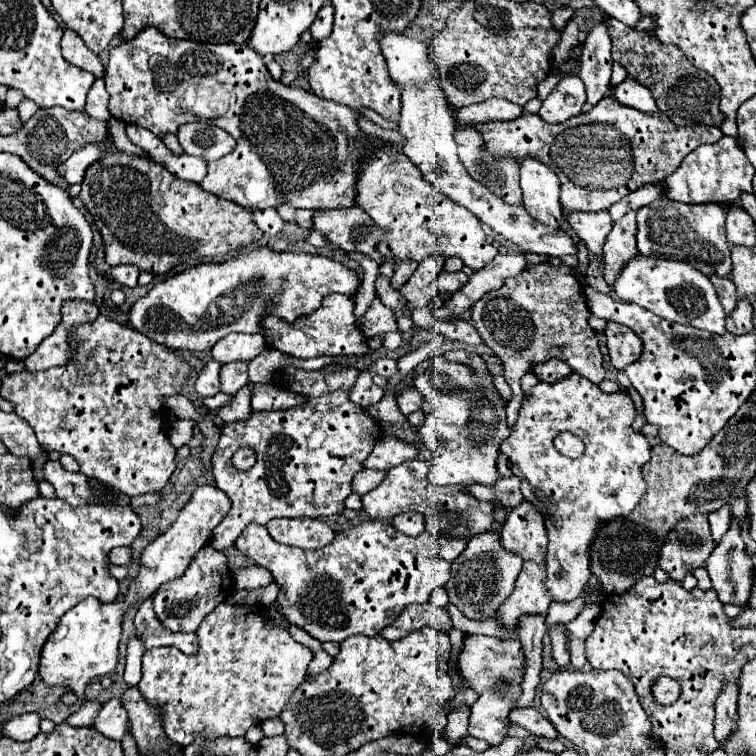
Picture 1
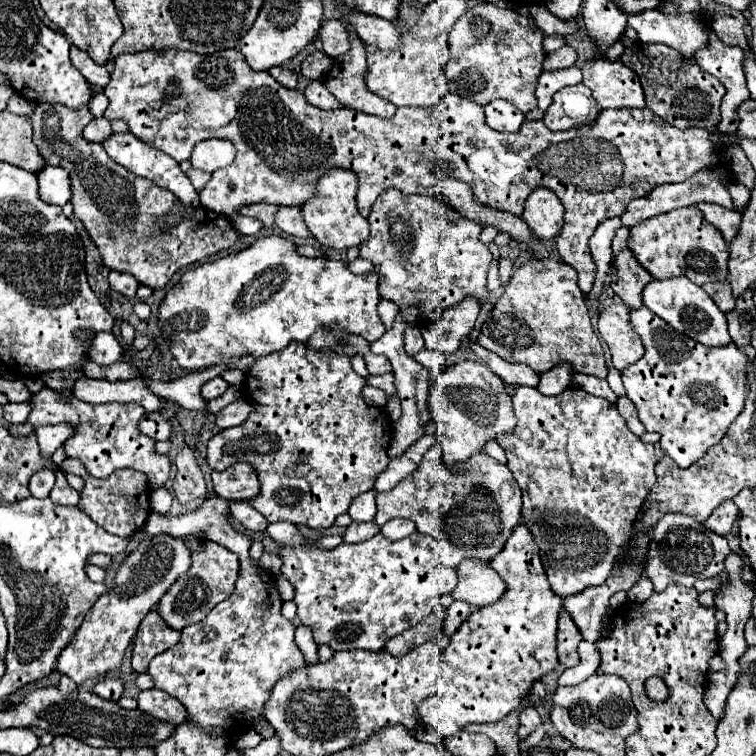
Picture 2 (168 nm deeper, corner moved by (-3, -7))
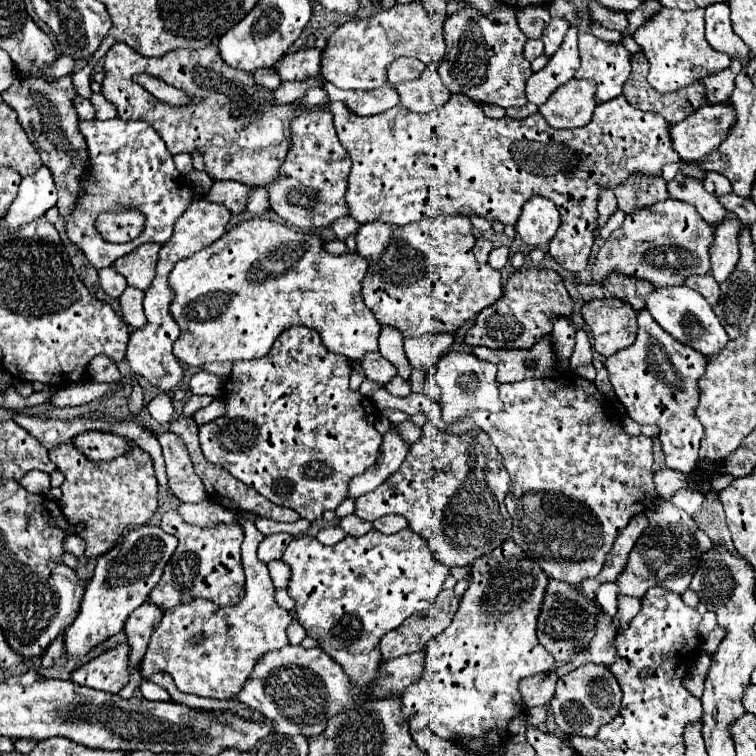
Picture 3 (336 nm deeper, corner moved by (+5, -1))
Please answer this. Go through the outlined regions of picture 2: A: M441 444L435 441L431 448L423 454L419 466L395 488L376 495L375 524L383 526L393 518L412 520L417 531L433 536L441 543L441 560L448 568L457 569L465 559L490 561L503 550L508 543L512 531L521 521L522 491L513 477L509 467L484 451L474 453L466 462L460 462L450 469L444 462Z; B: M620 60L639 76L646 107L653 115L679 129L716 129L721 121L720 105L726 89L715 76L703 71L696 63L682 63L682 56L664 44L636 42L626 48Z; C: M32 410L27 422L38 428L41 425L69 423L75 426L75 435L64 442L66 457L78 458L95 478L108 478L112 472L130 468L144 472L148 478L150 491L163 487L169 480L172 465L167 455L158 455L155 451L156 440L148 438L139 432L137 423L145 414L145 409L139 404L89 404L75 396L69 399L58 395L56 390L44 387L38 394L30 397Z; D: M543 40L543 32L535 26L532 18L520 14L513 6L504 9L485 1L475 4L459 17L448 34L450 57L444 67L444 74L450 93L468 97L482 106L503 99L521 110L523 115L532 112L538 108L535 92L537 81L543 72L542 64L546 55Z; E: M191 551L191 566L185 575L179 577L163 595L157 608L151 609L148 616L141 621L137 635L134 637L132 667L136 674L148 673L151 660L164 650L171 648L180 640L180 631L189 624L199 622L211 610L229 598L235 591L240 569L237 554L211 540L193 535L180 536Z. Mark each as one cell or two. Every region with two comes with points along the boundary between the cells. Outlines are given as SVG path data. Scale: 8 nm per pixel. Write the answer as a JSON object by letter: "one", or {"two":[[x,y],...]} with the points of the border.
{"A":"one","B":"one","C":"one","D":"one","E":{"two":[[157,608],[160,617],[168,625],[179,631]]}}

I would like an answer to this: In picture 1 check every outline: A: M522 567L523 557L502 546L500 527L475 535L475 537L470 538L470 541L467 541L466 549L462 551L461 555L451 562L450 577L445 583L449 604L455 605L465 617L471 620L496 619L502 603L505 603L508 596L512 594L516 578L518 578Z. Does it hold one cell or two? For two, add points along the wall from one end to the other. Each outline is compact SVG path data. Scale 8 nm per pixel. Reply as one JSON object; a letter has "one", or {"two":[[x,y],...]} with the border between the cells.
{"A":"one"}

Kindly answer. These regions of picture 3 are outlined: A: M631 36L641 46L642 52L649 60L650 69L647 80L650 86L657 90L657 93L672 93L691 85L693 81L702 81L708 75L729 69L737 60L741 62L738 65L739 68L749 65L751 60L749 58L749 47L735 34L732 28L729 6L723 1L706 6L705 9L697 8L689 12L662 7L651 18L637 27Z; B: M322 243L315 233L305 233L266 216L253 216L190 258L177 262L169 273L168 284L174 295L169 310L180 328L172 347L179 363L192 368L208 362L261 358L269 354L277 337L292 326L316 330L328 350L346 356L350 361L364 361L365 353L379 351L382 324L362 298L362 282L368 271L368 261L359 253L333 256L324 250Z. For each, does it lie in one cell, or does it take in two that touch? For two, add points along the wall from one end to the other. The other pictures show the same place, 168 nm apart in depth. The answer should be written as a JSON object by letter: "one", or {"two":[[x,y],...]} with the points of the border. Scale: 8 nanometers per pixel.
{"A":{"two":[[705,9],[703,15],[705,40],[714,49],[725,53],[733,62]]},"B":"one"}

